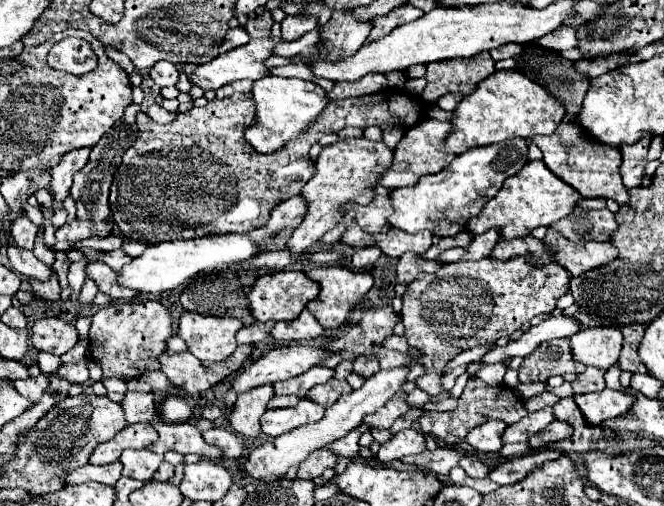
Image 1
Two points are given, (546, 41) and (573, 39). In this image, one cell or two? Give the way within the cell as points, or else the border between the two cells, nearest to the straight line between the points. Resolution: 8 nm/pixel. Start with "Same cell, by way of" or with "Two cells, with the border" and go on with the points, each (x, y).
Same cell, by way of (559, 41)

